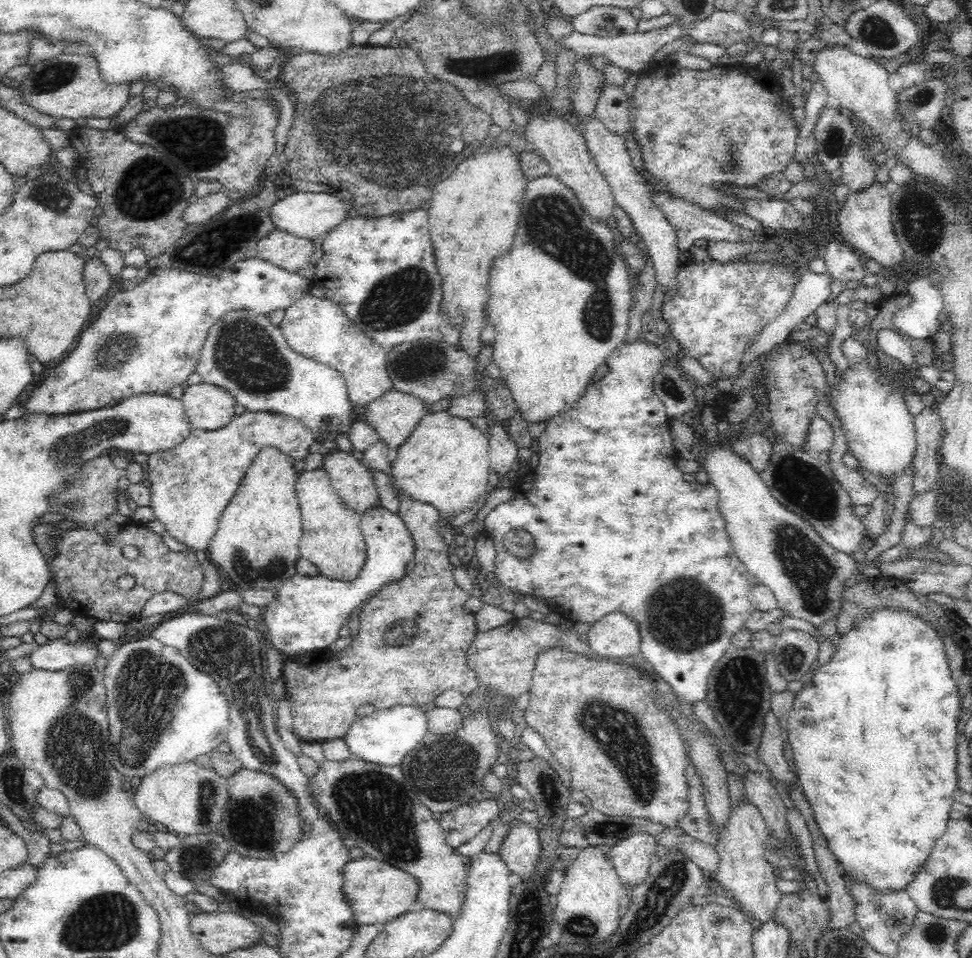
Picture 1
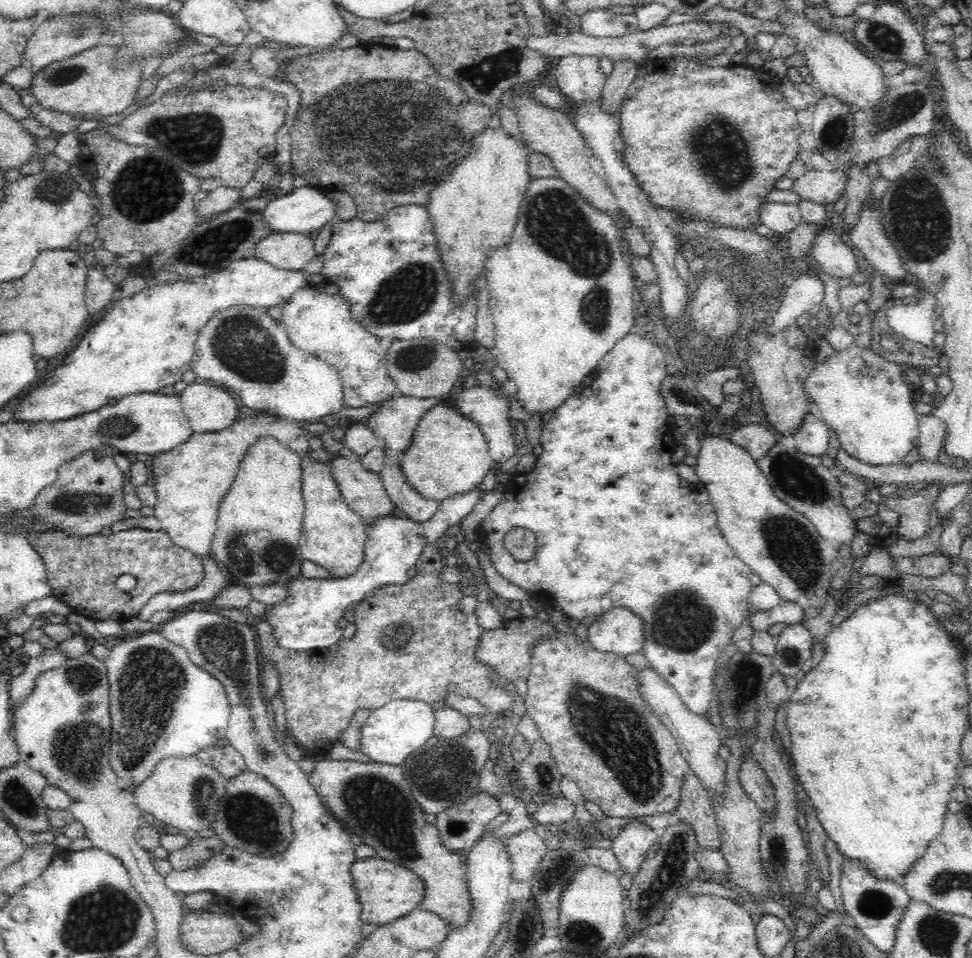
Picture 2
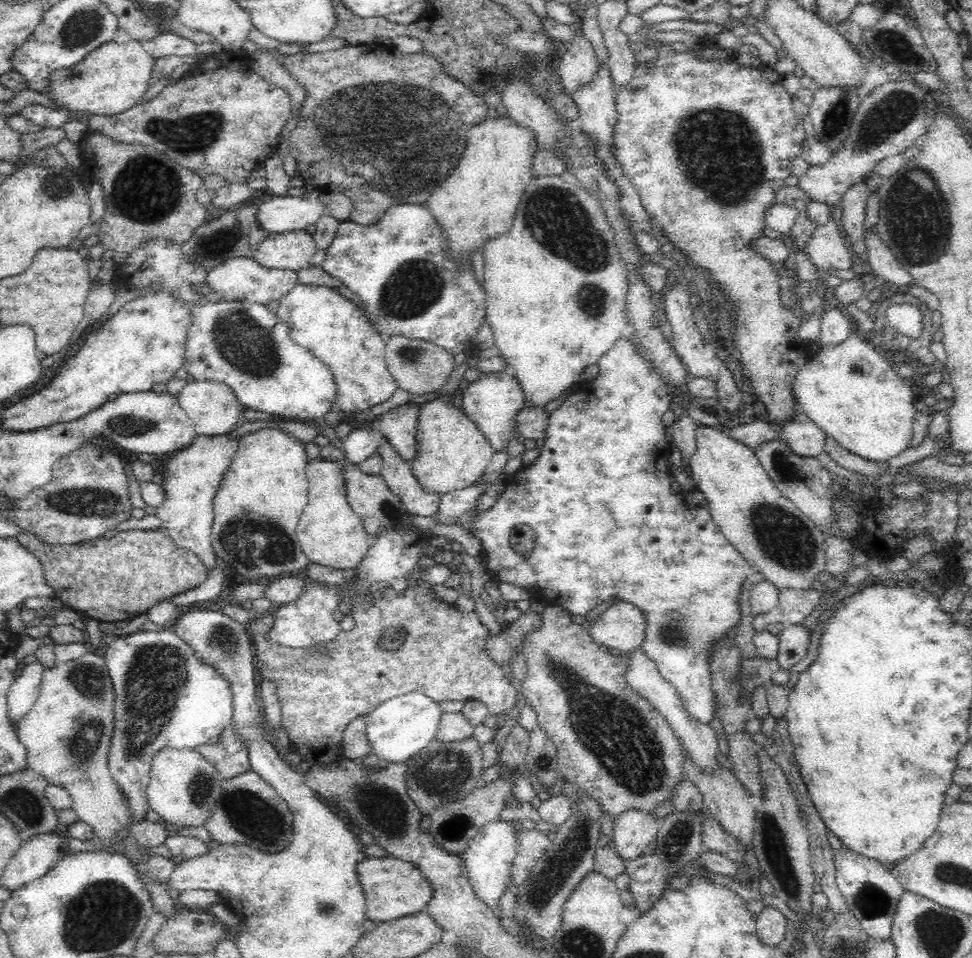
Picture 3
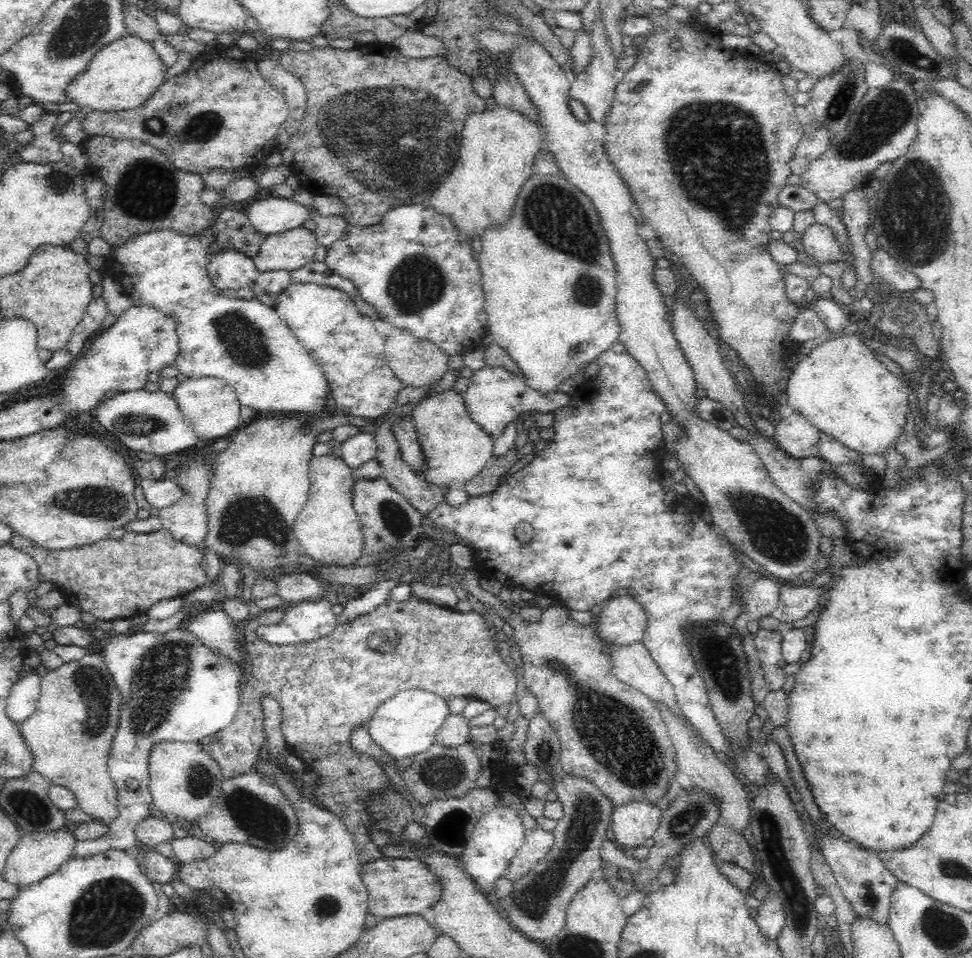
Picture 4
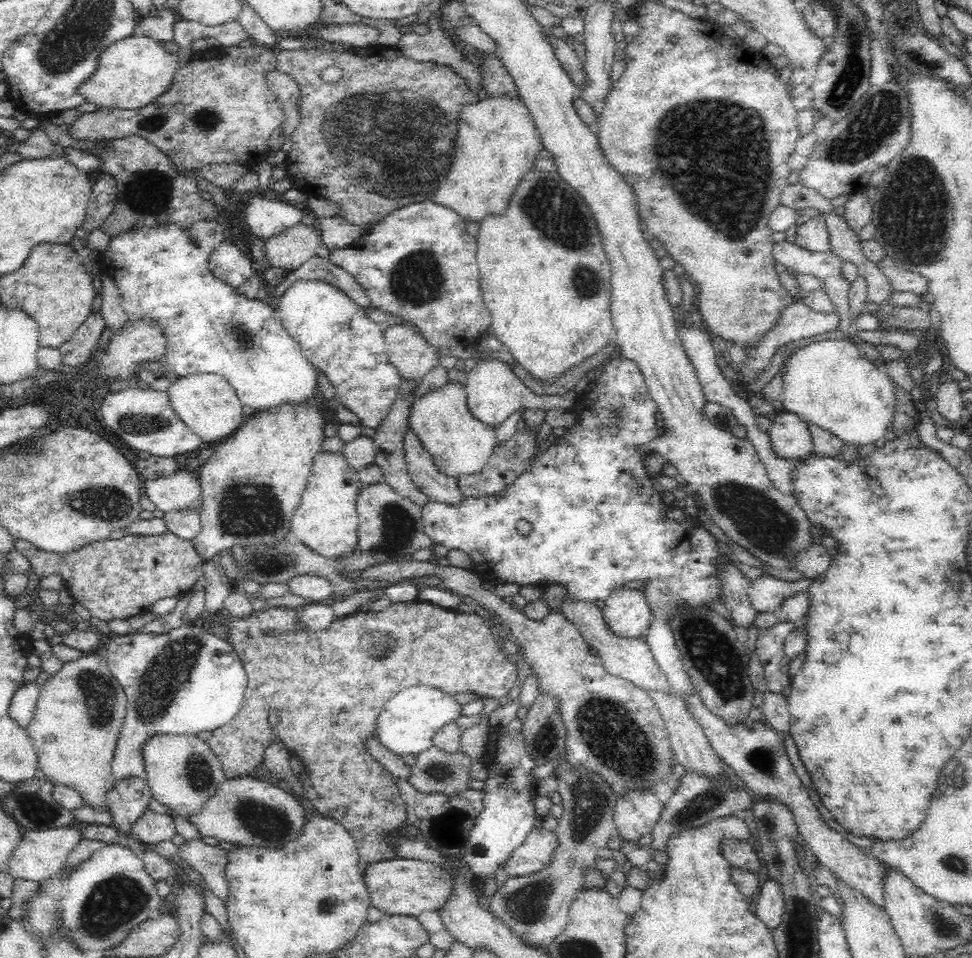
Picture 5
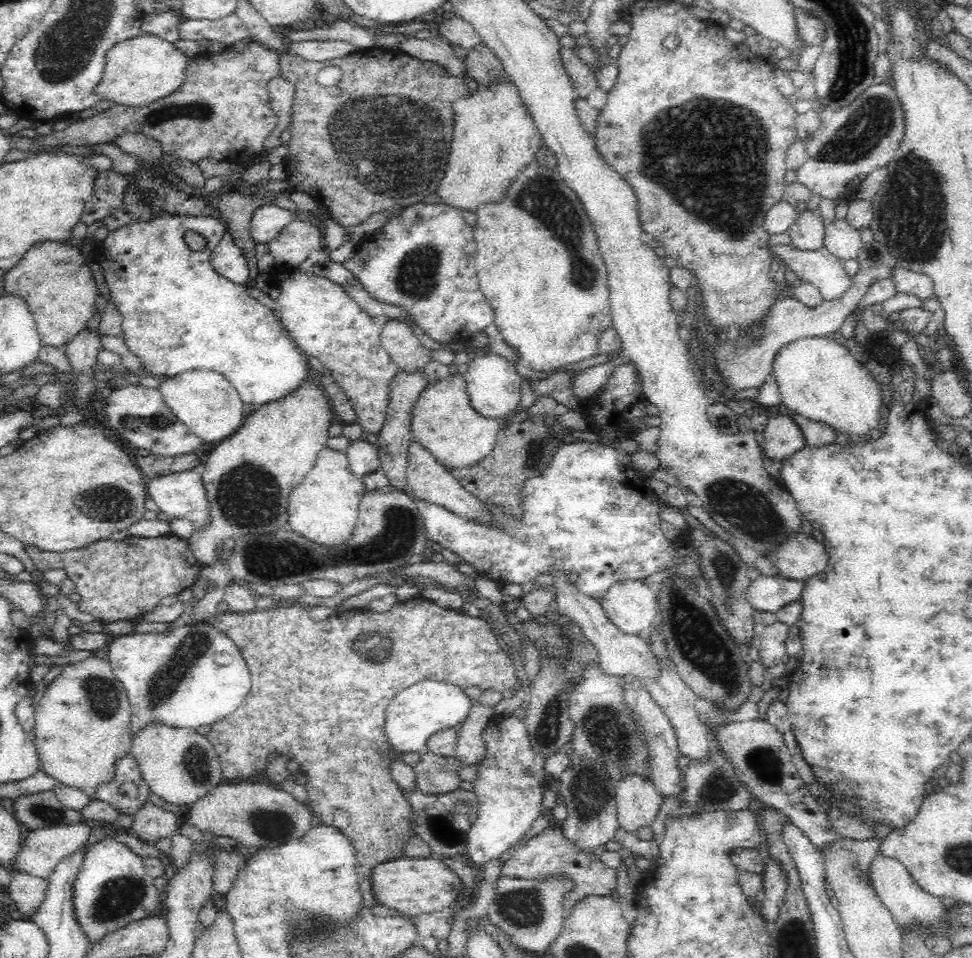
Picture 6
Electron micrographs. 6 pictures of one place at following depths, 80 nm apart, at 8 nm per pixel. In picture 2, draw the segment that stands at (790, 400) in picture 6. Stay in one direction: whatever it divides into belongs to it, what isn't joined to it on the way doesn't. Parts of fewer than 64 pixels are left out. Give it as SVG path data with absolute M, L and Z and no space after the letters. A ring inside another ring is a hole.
M854 344L815 366L803 386L848 454L870 466L899 465L917 444L918 420L922 418L912 407L912 387L904 384L903 376L904 367Z

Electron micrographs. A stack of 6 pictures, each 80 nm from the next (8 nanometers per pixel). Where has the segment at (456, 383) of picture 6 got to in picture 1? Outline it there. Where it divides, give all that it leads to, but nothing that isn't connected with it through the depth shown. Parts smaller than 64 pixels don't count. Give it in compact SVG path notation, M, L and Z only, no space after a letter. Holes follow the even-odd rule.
M447 411L427 413L398 446L388 474L402 494L416 502L435 506L440 518L446 519L446 525L454 529L453 519L472 507L476 508L488 491L489 456L489 438L468 419L452 417Z

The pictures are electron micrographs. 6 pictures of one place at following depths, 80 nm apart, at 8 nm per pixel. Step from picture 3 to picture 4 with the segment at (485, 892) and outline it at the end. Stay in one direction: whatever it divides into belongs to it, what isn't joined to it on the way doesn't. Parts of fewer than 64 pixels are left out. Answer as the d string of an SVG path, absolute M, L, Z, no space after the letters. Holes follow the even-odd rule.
M495 806L495 809L488 810L476 823L470 839L466 841L465 849L460 854L460 864L465 872L491 901L495 900L496 881L503 877L504 871L524 842L522 830L522 822L514 810Z

